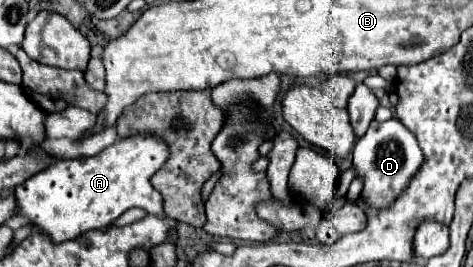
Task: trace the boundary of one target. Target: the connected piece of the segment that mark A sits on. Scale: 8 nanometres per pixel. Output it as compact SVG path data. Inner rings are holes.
M134 135L118 139L94 157L58 159L16 187L18 215L56 245L110 225L132 207L140 207L156 217L166 217L162 195L150 185L150 177L164 165L166 157L168 145L160 137Z

